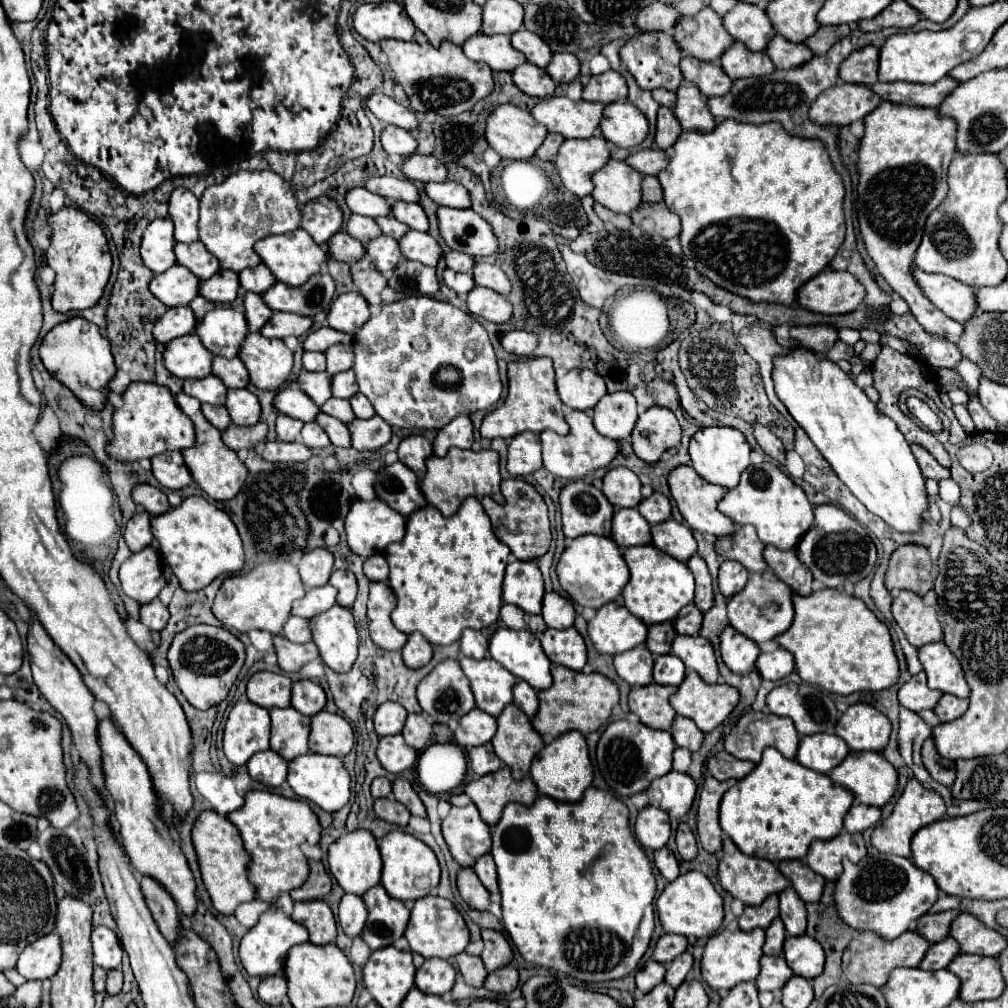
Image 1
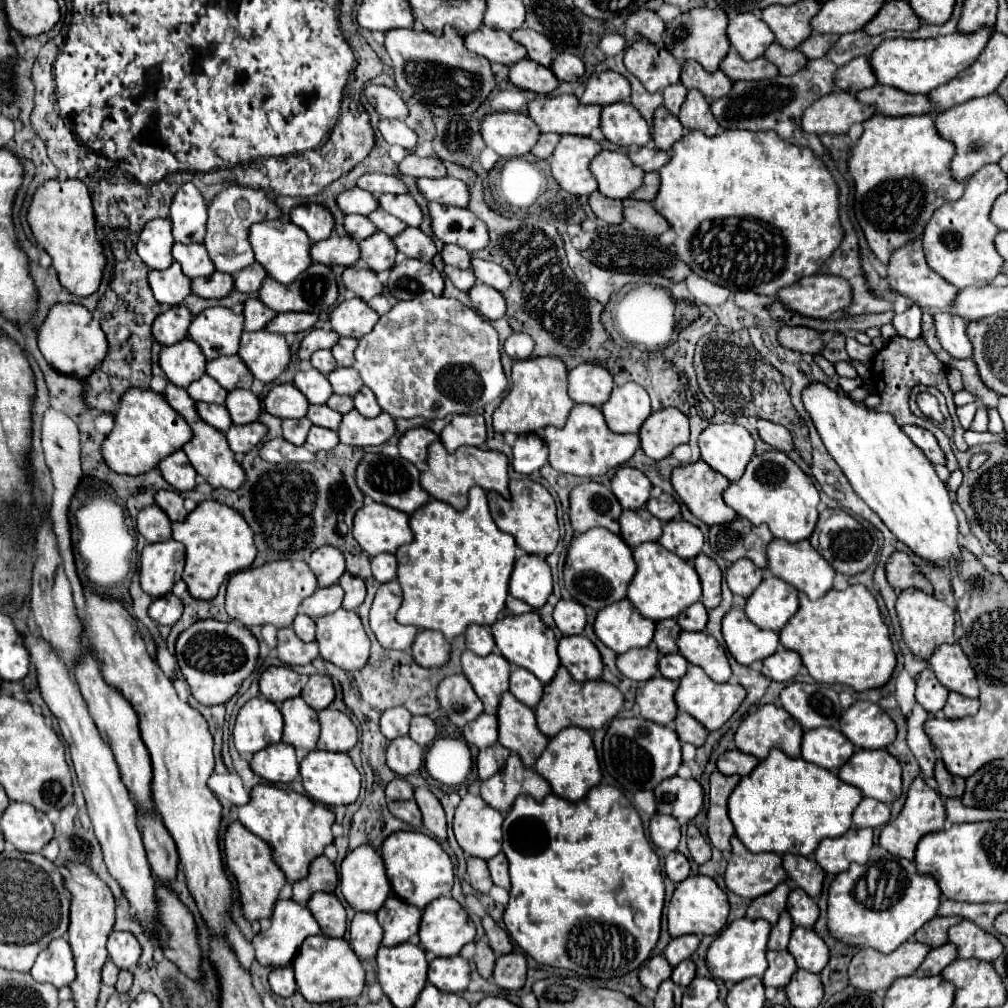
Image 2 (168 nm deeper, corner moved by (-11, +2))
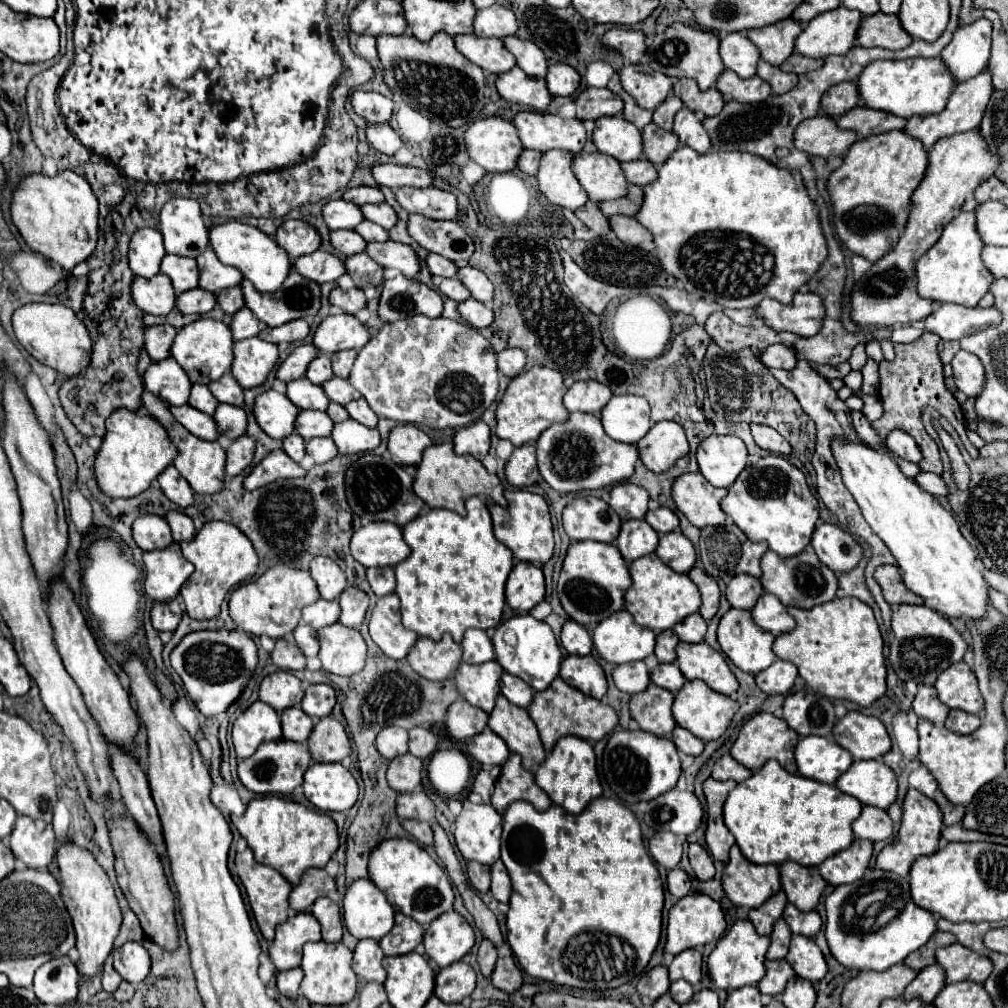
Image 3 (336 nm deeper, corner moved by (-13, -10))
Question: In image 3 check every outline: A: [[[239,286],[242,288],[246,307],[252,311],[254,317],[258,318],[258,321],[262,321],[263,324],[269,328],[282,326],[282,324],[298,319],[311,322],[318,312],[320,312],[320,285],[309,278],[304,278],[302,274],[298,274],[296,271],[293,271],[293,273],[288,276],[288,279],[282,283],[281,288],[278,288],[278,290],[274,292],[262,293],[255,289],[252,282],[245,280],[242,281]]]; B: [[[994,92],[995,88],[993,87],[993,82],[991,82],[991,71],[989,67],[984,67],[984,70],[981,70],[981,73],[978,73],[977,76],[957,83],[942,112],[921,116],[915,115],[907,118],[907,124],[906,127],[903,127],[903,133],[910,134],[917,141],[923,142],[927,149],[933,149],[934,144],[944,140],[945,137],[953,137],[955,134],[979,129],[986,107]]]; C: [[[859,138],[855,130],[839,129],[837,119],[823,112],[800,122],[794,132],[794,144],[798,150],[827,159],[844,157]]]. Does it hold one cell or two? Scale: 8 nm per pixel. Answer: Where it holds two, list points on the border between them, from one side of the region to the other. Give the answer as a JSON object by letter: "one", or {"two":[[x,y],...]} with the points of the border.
{"A":"one","B":"one","C":"one"}

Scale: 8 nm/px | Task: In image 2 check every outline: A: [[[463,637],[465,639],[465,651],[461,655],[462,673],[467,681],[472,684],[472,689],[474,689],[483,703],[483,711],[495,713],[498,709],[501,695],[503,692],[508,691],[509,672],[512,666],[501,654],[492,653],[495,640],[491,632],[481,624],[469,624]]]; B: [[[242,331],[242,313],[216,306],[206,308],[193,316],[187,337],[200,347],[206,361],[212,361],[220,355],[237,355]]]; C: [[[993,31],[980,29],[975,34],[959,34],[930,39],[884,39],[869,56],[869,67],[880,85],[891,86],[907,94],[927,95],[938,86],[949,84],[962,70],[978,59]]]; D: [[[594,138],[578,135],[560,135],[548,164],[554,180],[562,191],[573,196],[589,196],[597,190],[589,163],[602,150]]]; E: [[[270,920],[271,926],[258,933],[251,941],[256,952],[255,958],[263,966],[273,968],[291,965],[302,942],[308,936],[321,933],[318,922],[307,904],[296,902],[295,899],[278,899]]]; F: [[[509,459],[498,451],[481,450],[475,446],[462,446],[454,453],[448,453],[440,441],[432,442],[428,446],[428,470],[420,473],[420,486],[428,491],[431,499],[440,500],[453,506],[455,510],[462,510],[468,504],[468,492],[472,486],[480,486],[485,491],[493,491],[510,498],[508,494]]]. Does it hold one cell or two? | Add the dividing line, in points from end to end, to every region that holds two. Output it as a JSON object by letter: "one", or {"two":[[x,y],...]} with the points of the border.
{"A":{"two":[[465,649],[467,648],[479,655],[491,653]]},"B":"one","C":"one","D":"one","E":"one","F":"one"}

